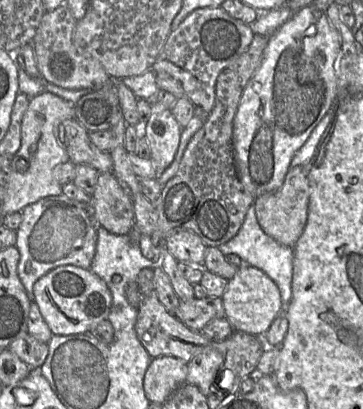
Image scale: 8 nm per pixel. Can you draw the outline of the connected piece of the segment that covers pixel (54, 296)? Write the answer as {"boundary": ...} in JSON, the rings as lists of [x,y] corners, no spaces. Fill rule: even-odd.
{"boundary":[[[73,265],[57,267],[36,281],[35,302],[53,335],[86,334],[108,319],[112,294],[107,284],[90,269]]]}

